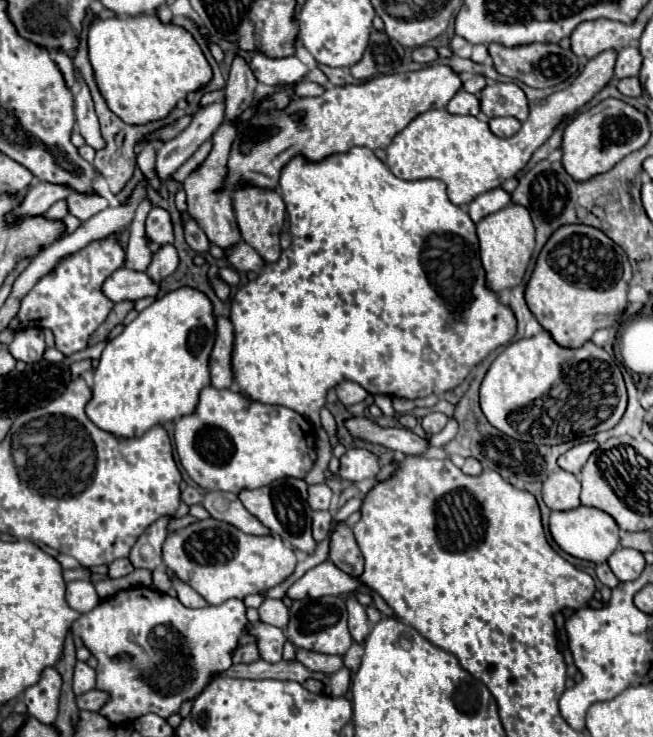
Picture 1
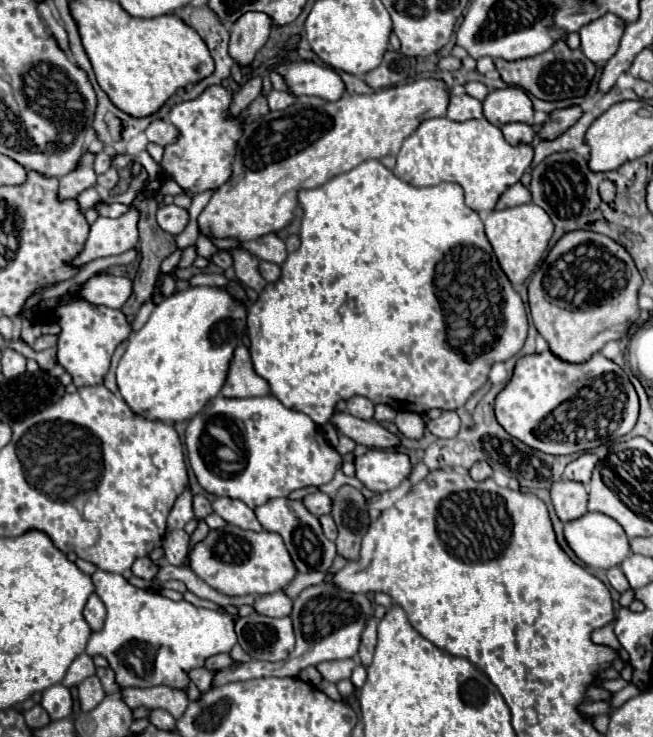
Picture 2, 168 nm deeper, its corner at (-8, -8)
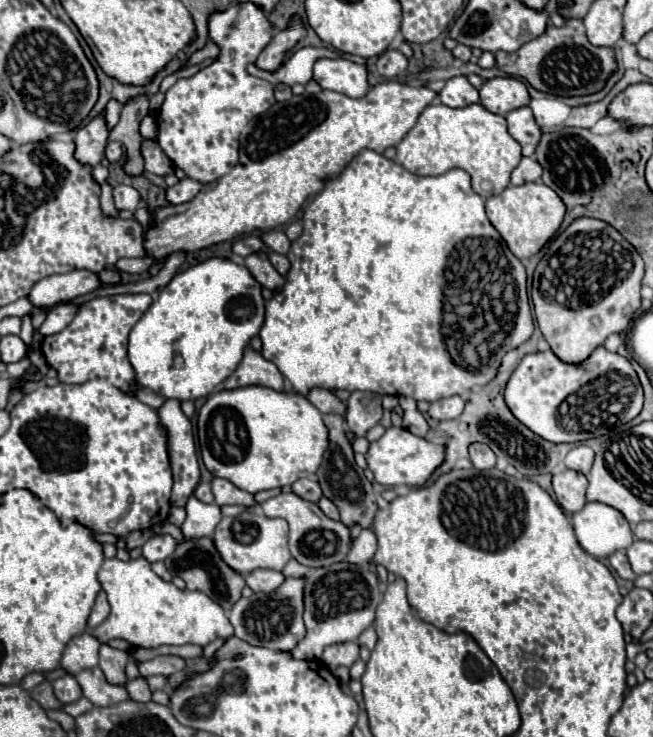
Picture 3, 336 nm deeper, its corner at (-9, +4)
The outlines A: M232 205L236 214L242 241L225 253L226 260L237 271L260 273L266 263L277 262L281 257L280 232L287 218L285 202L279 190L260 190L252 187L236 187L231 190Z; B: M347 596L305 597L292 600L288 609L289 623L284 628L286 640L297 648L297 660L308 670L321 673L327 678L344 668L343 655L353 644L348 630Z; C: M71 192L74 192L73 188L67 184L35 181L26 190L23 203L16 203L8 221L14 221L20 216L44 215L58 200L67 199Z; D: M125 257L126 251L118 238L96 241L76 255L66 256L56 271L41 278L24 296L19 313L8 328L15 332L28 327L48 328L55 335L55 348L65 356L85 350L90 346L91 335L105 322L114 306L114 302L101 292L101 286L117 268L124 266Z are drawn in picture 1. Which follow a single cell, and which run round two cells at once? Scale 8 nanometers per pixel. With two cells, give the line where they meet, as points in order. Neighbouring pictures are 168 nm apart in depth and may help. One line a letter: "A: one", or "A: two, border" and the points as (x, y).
A: two, border (242, 241), (246, 242), (265, 263)
B: two, border (297, 649), (304, 648), (321, 653), (336, 654), (342, 657)
C: one
D: one

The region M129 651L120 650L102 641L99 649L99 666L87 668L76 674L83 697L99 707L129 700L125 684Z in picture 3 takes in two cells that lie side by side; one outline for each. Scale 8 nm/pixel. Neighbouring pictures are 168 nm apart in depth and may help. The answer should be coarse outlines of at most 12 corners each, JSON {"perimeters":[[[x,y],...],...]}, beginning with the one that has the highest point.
{"perimeters":[[[102,641],[99,667],[108,682],[127,683],[129,651]],[[99,666],[75,677],[94,707],[129,700],[126,686],[108,682]]]}

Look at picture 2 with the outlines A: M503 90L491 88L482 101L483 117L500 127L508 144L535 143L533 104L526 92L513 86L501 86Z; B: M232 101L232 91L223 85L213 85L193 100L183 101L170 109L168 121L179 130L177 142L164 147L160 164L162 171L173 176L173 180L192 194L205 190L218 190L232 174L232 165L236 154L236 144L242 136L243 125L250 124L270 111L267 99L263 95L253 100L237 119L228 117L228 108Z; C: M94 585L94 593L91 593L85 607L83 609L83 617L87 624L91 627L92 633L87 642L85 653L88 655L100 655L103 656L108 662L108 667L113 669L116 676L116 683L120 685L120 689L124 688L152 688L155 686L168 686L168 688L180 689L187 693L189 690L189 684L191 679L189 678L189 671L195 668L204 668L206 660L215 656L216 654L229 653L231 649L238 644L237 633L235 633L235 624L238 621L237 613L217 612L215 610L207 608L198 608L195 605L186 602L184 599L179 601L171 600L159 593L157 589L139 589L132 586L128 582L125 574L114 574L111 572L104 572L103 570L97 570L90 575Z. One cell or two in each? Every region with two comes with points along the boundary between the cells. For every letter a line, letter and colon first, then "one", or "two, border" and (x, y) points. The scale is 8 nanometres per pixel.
A: two, border (531, 125), (514, 121), (504, 123), (500, 127)
B: one
C: two, border (94, 593), (102, 601), (105, 617), (100, 629), (92, 632)

